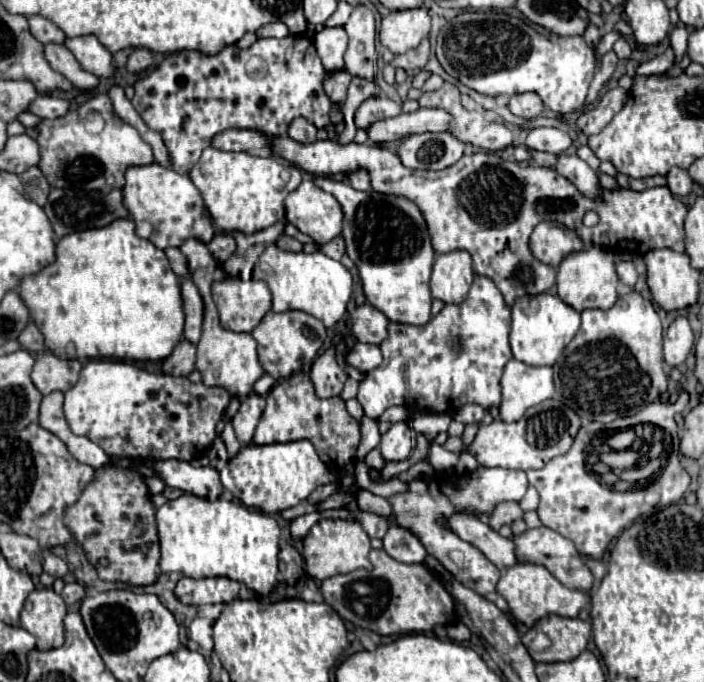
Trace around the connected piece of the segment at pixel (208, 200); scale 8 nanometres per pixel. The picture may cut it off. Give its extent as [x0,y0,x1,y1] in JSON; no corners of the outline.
[190,148,302,234]

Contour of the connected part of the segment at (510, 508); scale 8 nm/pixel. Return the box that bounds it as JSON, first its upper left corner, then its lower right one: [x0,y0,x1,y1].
[488,502,522,530]

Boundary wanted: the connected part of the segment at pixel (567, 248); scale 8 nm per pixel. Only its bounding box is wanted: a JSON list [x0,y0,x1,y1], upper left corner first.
[530,222,586,266]

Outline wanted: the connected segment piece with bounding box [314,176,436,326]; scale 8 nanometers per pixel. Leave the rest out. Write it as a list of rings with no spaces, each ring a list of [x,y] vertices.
[[[316,176],[314,178],[316,186],[320,186],[324,192],[330,192],[342,206],[344,212],[344,222],[342,222],[342,238],[346,242],[346,254],[350,260],[356,264],[364,294],[370,306],[378,308],[384,312],[392,322],[400,324],[412,324],[412,326],[424,326],[430,322],[430,306],[432,306],[432,296],[428,288],[432,264],[434,264],[434,250],[430,244],[428,228],[426,222],[420,214],[420,210],[406,198],[400,196],[382,196],[378,192],[360,192],[354,190],[348,182],[328,178],[328,176]]]

